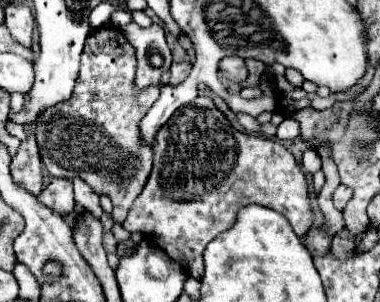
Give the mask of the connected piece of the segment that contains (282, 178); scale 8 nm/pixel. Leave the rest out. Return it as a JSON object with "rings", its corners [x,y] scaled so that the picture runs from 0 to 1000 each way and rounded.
{"rings":[[[521,318],[511,338],[468,358],[453,377],[453,391],[416,430],[400,497],[405,497],[400,576],[374,642],[342,689],[321,748],[337,768],[384,775],[395,801],[416,808],[453,861],[479,874],[479,887],[511,921],[526,921],[537,901],[532,834],[542,808],[616,742],[621,695],[637,689],[642,675],[684,675],[737,702],[763,728],[784,781],[795,768],[805,775],[826,735],[811,662],[811,609],[774,517],[737,470],[642,444],[611,424],[595,384],[568,358],[558,325],[547,318]]]}

